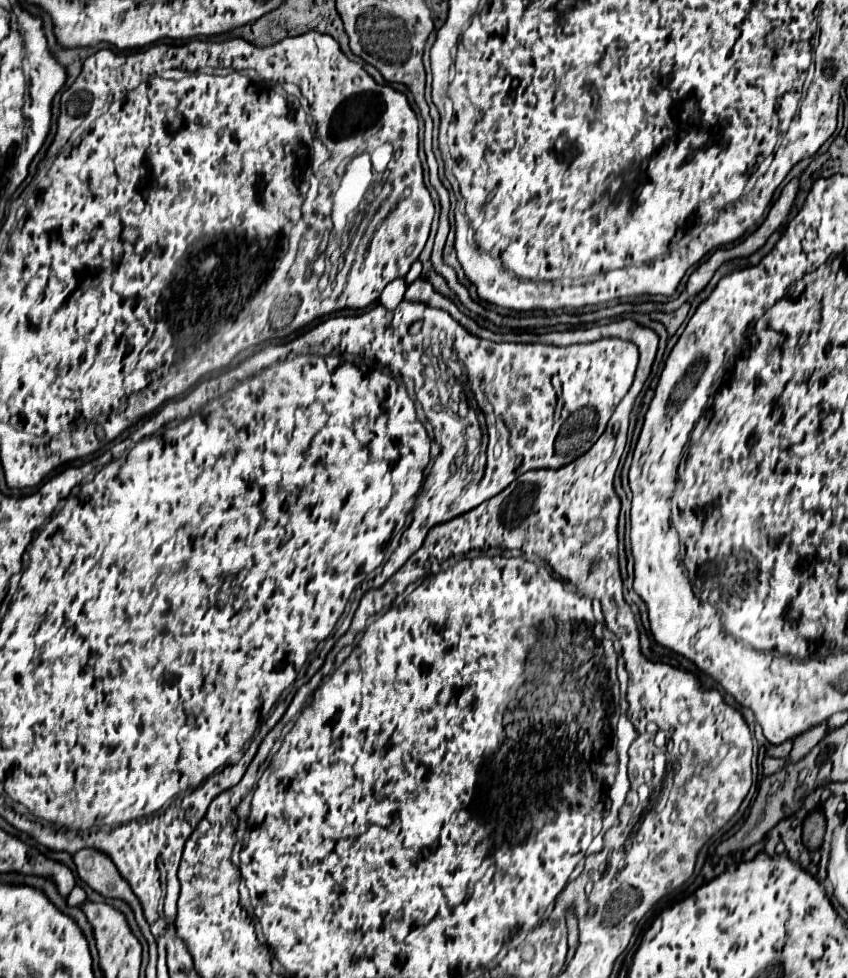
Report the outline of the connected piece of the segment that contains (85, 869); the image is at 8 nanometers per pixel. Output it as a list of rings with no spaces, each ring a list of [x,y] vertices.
[[[83,848],[73,856],[73,860],[75,860],[81,880],[85,880],[95,892],[99,892],[107,898],[127,900],[131,904],[131,908],[135,910],[137,924],[139,924],[139,900],[133,894],[127,880],[119,874],[113,860],[105,852],[97,850],[97,848]]]

